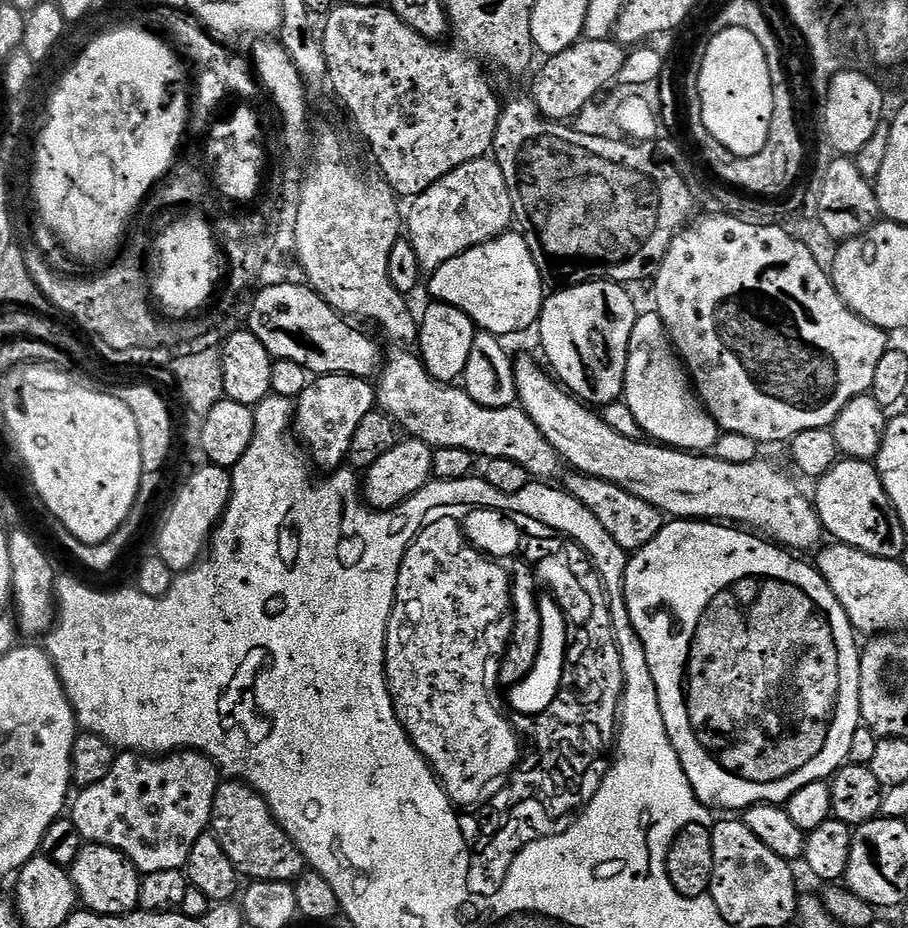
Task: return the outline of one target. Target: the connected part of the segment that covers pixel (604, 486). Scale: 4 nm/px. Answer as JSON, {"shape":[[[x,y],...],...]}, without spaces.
{"shape":[[[573,471],[572,476],[565,478],[563,487],[598,518],[606,528],[607,533],[614,538],[618,546],[625,549],[629,554],[638,551],[642,546],[646,546],[663,530],[666,517],[650,502],[642,502],[634,494],[622,490],[616,484],[606,482],[602,478],[586,476],[583,472]]]}

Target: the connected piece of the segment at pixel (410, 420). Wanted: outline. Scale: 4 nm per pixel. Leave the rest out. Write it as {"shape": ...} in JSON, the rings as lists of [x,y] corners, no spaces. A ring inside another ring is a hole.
{"shape":[[[400,346],[393,348],[396,349],[392,353],[387,353],[386,363],[378,373],[380,384],[375,385],[376,399],[379,407],[390,413],[411,439],[426,442],[434,450],[437,448],[461,448],[473,456],[480,454],[479,457],[485,459],[510,458],[511,461],[516,461],[519,465],[529,469],[529,475],[538,480],[550,480],[558,468],[561,468],[562,461],[557,452],[538,430],[533,419],[519,405],[500,408],[478,406],[478,402],[474,402],[474,398],[470,398],[470,394],[464,391],[463,387],[449,386],[435,380],[428,373],[424,361],[415,351],[403,352],[400,349],[403,347]]]}

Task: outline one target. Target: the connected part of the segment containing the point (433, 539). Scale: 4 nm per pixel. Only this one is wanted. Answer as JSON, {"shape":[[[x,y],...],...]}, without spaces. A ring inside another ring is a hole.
{"shape":[[[448,514],[440,520],[442,521],[441,524],[440,521],[432,523],[432,525],[430,526],[430,534],[424,534],[423,539],[420,540],[420,543],[416,544],[415,547],[411,547],[411,549],[407,550],[406,554],[404,555],[404,561],[402,562],[400,573],[398,574],[398,586],[396,587],[396,605],[392,607],[392,617],[390,617],[390,619],[388,620],[388,642],[384,645],[384,670],[388,682],[388,694],[392,698],[392,705],[396,708],[396,716],[400,720],[400,725],[404,727],[404,733],[406,733],[407,736],[412,739],[412,746],[417,749],[419,755],[423,757],[428,767],[438,774],[440,785],[446,790],[446,794],[450,798],[454,798],[458,801],[471,801],[476,800],[479,792],[490,788],[492,777],[511,772],[517,767],[517,765],[521,763],[522,749],[520,750],[520,742],[522,744],[522,740],[521,737],[518,735],[518,732],[515,732],[515,730],[512,729],[510,725],[508,725],[507,718],[504,717],[503,714],[500,713],[494,705],[492,705],[492,692],[494,690],[494,687],[496,687],[498,684],[498,674],[500,672],[502,658],[506,652],[506,644],[512,632],[512,622],[510,619],[508,619],[508,616],[510,614],[510,604],[512,602],[512,584],[510,581],[508,581],[507,570],[504,569],[502,565],[500,565],[503,563],[493,562],[491,559],[489,559],[487,555],[485,555],[484,552],[481,551],[479,547],[474,546],[474,548],[471,548],[471,546],[468,545],[468,540],[466,537],[464,537],[464,532],[462,529],[460,529],[460,524],[458,521],[455,520],[455,518],[455,515]]]}

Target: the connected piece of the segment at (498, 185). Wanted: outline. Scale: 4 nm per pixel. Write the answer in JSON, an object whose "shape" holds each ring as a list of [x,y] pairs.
{"shape":[[[490,156],[456,167],[409,204],[406,234],[418,257],[423,273],[431,274],[450,258],[484,244],[507,231],[514,220],[513,204],[501,166]]]}

